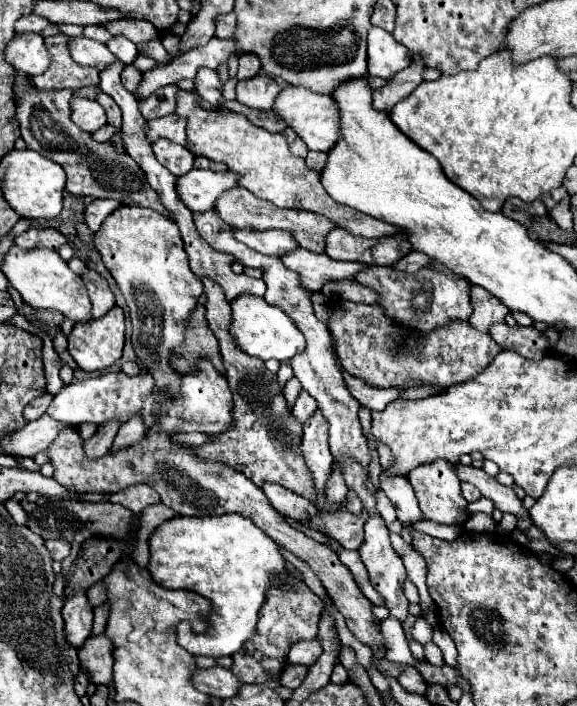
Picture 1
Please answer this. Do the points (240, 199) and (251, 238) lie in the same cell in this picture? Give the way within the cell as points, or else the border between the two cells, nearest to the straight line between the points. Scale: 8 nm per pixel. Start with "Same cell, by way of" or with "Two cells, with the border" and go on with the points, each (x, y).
Two cells, with the border (234, 227), (237, 227), (238, 229), (260, 231), (285, 230), (286, 233), (290, 234), (290, 237), (294, 238), (294, 241), (297, 241), (298, 247)

